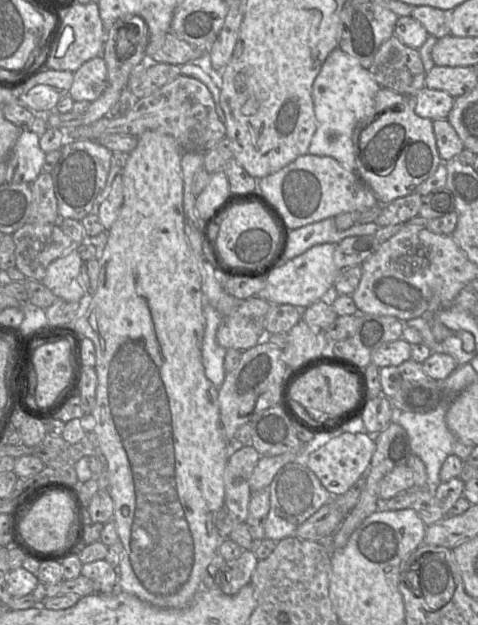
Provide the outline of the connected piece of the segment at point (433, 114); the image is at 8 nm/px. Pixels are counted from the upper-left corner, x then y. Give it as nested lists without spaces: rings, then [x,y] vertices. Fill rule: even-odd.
[[[426,86],[416,94],[415,113],[433,121],[447,119],[455,98],[446,91],[430,89]]]

